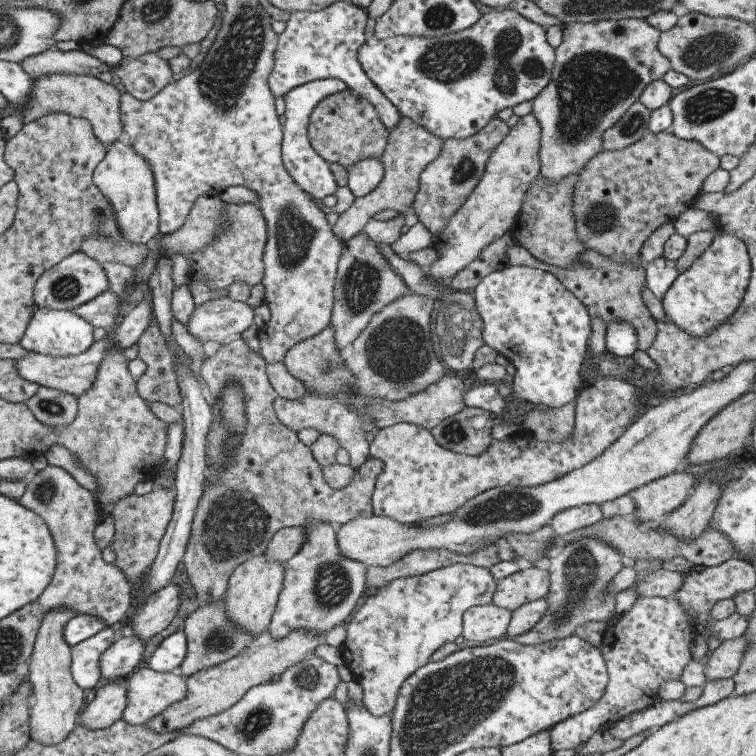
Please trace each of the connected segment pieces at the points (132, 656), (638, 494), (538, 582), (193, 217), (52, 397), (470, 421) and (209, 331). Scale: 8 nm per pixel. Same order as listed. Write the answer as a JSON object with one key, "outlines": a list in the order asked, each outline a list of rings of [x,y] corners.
{"outlines":[[[[124,633],[122,638],[112,642],[98,660],[100,678],[111,682],[125,678],[141,665],[141,652],[145,641],[140,641],[133,634]]],[[[673,472],[629,491],[628,495],[633,499],[636,506],[634,518],[637,519],[640,524],[657,524],[665,514],[683,504],[683,501],[691,494],[691,490],[696,485],[696,482],[695,476],[689,472]]],[[[531,565],[496,581],[492,603],[513,612],[522,604],[543,599],[548,590],[548,571]]],[[[201,195],[198,196],[191,205],[183,224],[172,233],[159,234],[153,242],[148,245],[148,255],[145,257],[144,263],[137,269],[132,269],[134,272],[134,281],[146,284],[146,278],[150,275],[153,270],[156,258],[163,251],[164,255],[171,258],[170,254],[173,252],[179,252],[182,256],[188,255],[197,249],[200,249],[203,245],[211,242],[214,236],[218,233],[218,226],[222,221],[222,204],[219,195]]],[[[39,387],[24,403],[31,414],[48,427],[67,426],[78,409],[75,396],[47,387]]],[[[463,407],[443,419],[429,432],[437,444],[462,455],[475,456],[486,451],[493,442],[490,430],[494,416],[479,407]]],[[[223,289],[214,299],[194,305],[184,329],[201,344],[223,344],[249,328],[252,310],[247,304],[229,298]]]]}

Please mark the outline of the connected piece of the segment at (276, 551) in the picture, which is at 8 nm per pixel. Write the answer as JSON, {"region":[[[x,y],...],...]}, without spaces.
{"region":[[[304,526],[279,529],[263,551],[267,561],[285,562],[293,556],[304,541]]]}

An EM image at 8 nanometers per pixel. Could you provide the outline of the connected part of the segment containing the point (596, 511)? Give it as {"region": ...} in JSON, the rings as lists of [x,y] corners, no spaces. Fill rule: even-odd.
{"region":[[[589,503],[586,505],[569,507],[555,513],[549,522],[549,526],[555,535],[564,535],[590,524],[595,524],[602,518],[600,505]]]}

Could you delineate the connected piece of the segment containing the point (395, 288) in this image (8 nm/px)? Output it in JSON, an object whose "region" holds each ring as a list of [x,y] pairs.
{"region":[[[363,232],[348,238],[342,244],[338,258],[333,289],[334,305],[329,324],[333,329],[338,351],[357,338],[378,310],[407,293],[404,282],[378,251],[374,241]]]}

